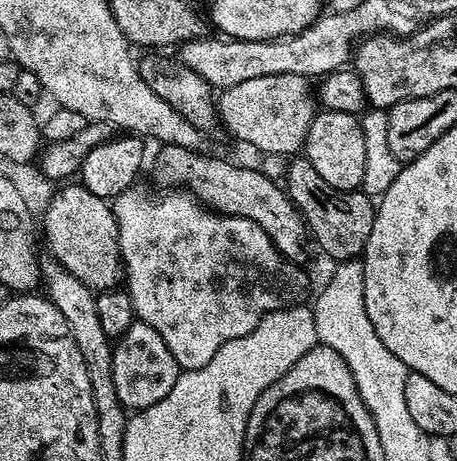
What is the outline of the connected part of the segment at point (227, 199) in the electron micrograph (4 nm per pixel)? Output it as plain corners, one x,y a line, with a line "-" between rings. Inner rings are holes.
163,146
162,152
154,159
154,179
162,189
185,189
197,200
203,208
217,213
219,216
230,216
232,218
248,218
276,245
276,249
285,257
291,259
293,263
305,264
306,259
306,239
308,243
308,228
306,220
298,212
298,206
291,201
286,193
286,188
281,182
273,183
262,171
257,171
254,167
241,167
238,163
229,163
226,159
217,159
214,153
202,154
199,151
189,151
187,148

